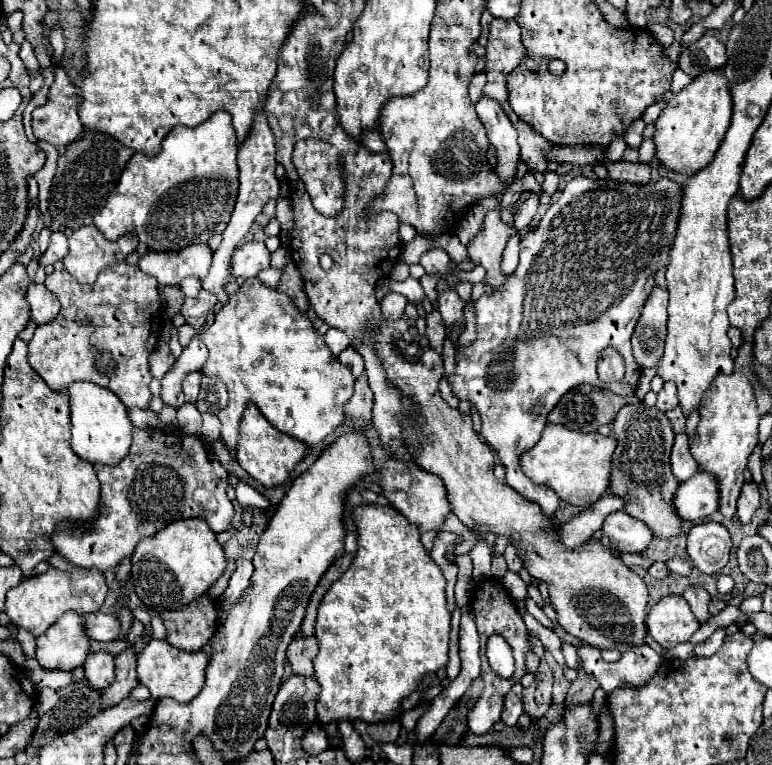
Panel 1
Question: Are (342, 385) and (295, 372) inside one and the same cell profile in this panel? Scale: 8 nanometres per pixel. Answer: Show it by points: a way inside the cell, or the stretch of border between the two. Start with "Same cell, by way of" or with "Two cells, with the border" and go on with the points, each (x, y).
Same cell, by way of (323, 385)

